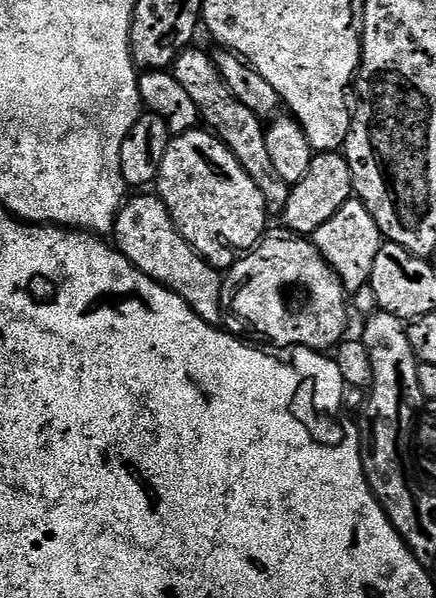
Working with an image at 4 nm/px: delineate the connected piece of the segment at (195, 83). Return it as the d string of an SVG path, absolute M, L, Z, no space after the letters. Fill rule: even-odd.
M189 48L182 51L176 63L170 67L170 73L178 80L178 84L182 84L182 88L186 88L190 100L198 104L203 125L221 142L228 145L230 152L234 152L238 164L242 164L242 168L250 176L250 180L258 184L264 201L268 203L269 211L283 211L285 204L288 203L290 183L282 180L282 176L278 176L274 160L270 160L270 152L266 148L265 123L254 112L250 112L246 104L238 104L230 88L226 88L212 54L196 49Z

